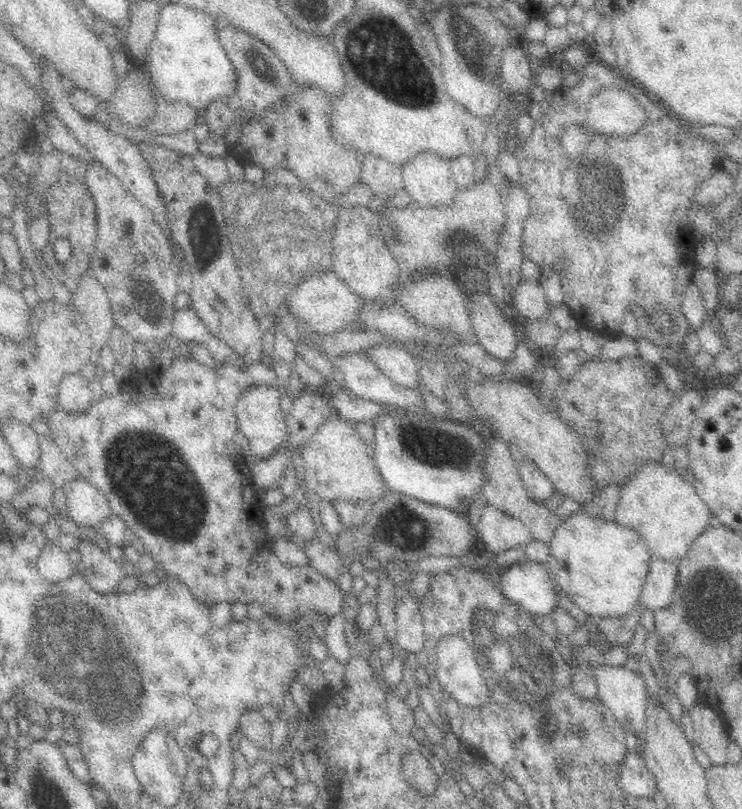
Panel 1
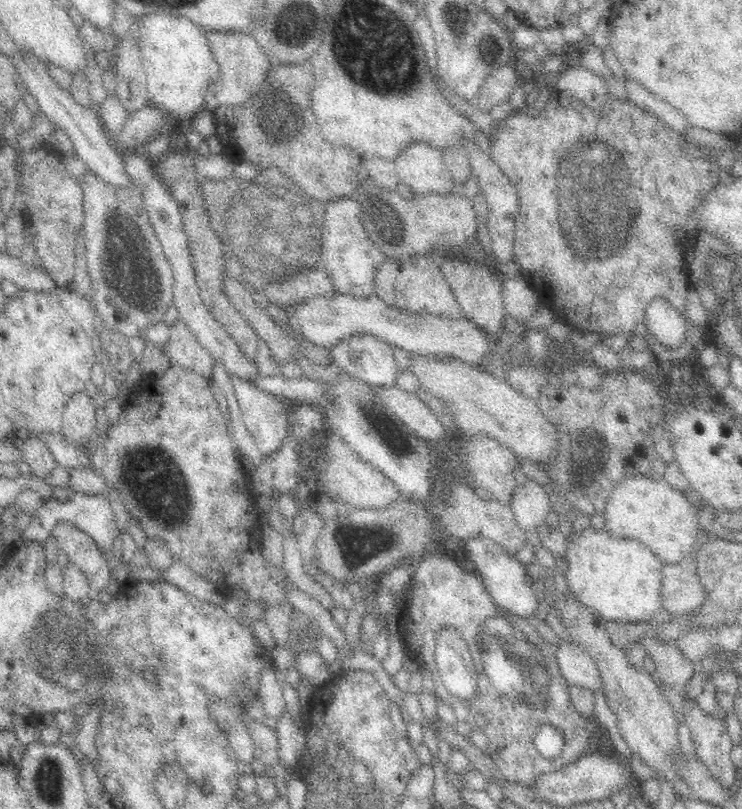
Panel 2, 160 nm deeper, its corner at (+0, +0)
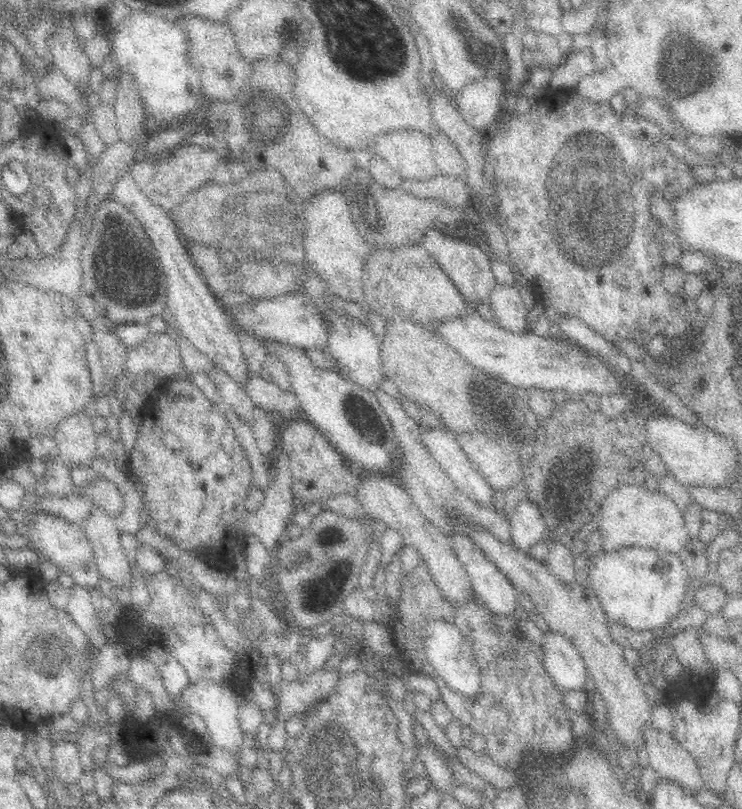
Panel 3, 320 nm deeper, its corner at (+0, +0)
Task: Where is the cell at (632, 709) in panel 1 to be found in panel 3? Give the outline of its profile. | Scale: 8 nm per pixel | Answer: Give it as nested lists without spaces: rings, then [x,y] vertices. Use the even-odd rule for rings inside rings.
[[[548,630],[540,637],[538,645],[542,649],[544,669],[562,694],[590,689],[587,668],[569,638]]]

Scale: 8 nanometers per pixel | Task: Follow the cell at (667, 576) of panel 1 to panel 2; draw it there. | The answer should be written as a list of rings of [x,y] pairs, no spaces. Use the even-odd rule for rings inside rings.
[[[685,563],[666,564],[662,569],[662,596],[664,612],[670,613],[673,618],[680,617],[690,611],[696,611],[707,601],[707,590],[701,583],[696,571]]]

